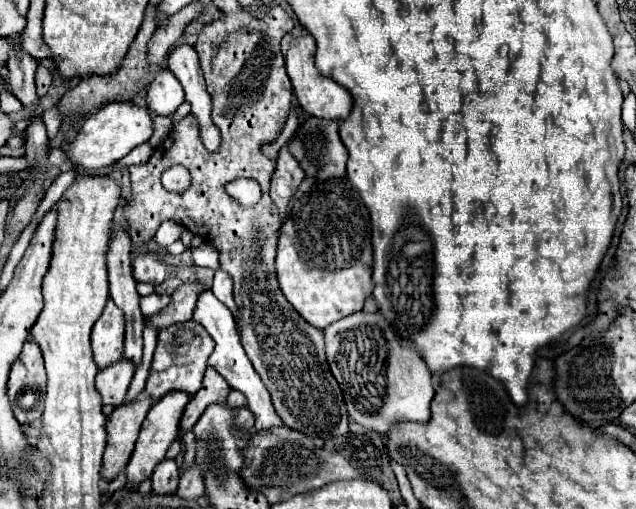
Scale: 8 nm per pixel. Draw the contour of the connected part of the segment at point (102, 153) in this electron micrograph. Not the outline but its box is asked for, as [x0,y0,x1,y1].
[68,101,152,171]

